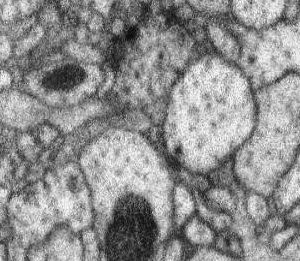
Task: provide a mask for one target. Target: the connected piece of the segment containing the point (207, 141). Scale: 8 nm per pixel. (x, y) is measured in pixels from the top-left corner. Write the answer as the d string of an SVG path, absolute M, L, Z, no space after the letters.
M218 51L207 53L190 65L190 69L172 90L169 114L163 131L167 151L177 165L186 167L194 175L212 175L253 138L259 124L259 113L257 89L242 66L232 63Z

